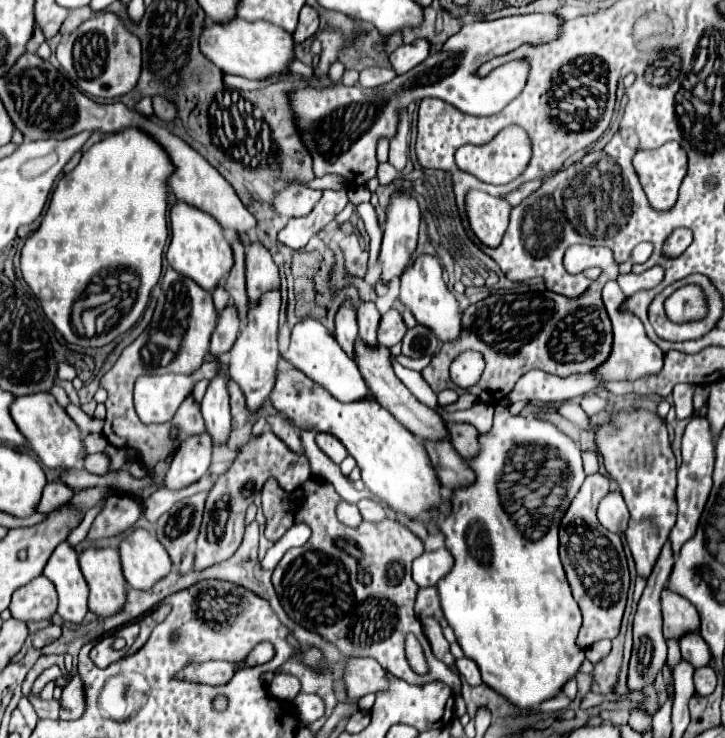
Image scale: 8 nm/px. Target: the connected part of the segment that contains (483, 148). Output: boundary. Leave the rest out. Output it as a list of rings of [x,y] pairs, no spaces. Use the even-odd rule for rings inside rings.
[[[510,125],[504,127],[496,137],[492,137],[492,141],[488,141],[488,145],[462,145],[456,151],[456,165],[462,171],[468,171],[476,177],[480,177],[486,183],[496,183],[496,185],[504,185],[514,181],[516,177],[520,177],[530,161],[530,153],[532,153],[532,143],[528,133],[524,133],[524,129],[520,129],[518,125]]]

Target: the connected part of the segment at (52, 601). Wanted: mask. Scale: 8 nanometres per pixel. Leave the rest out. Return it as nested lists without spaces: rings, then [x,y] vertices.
[[[40,575],[32,579],[28,585],[16,589],[12,595],[10,611],[12,617],[24,623],[30,621],[52,621],[58,609],[58,597],[52,581]]]

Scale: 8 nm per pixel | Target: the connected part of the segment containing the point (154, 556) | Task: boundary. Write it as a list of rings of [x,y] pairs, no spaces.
[[[134,529],[132,535],[128,535],[122,543],[120,543],[120,557],[122,557],[122,571],[124,577],[128,581],[130,587],[134,589],[152,589],[152,585],[156,585],[156,581],[164,579],[170,571],[172,571],[172,561],[166,553],[166,549],[160,545],[160,541],[148,533],[146,529]]]

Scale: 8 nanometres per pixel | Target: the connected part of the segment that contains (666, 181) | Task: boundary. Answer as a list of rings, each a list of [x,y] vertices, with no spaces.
[[[670,141],[654,151],[638,151],[634,169],[652,207],[670,209],[686,175],[686,153],[676,141]]]

